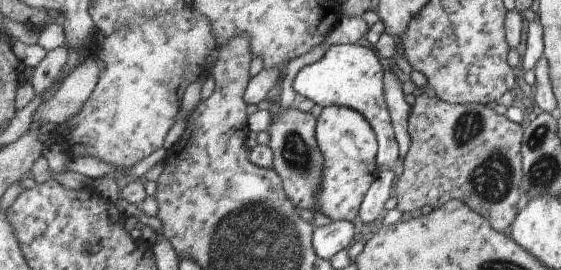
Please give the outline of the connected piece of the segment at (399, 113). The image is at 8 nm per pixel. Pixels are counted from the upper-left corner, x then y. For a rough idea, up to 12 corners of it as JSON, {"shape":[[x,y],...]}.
{"shape":[[385,69],[385,102],[401,150],[410,146],[407,133],[410,106],[403,82]]}

